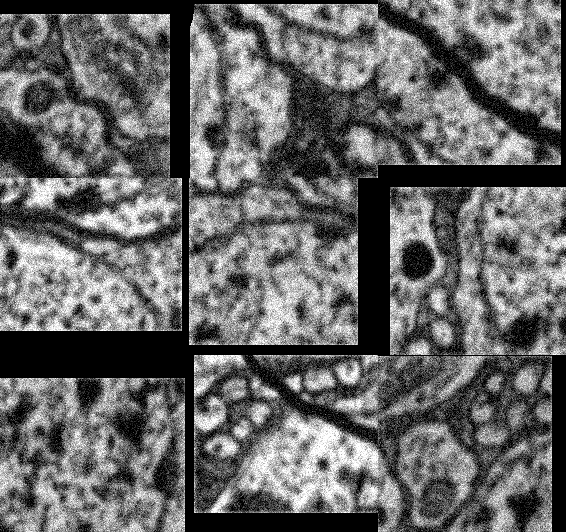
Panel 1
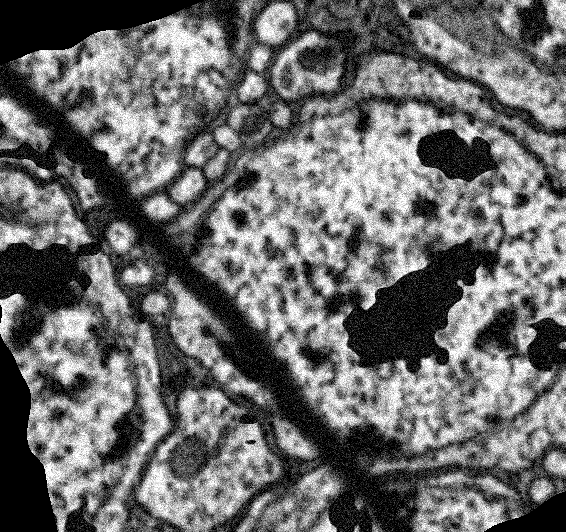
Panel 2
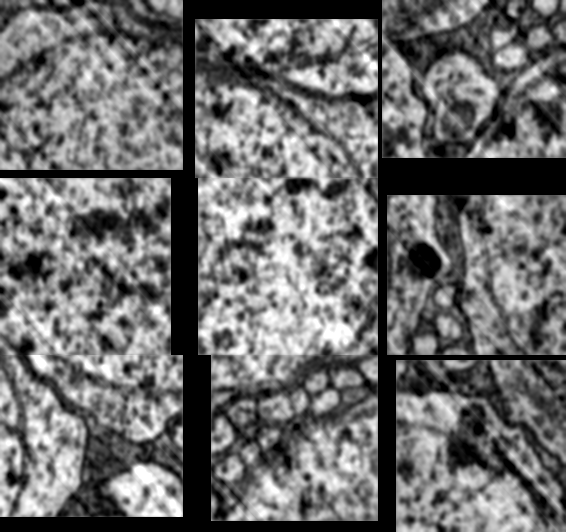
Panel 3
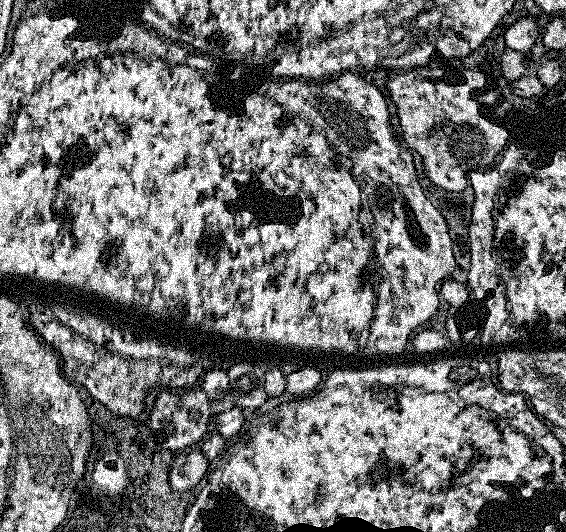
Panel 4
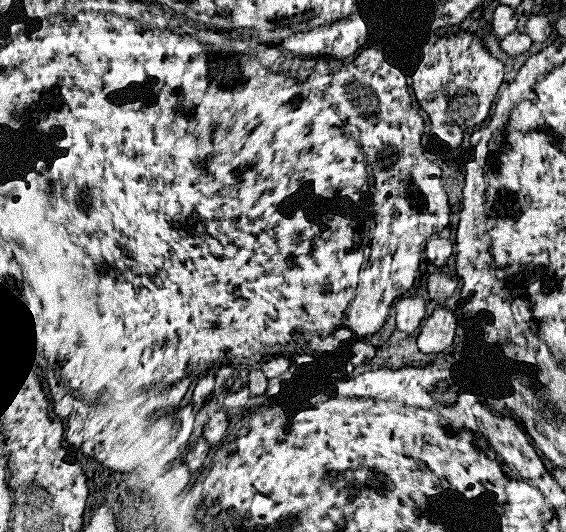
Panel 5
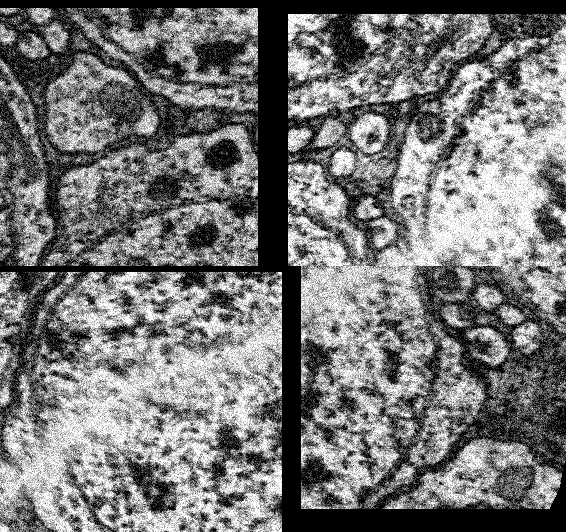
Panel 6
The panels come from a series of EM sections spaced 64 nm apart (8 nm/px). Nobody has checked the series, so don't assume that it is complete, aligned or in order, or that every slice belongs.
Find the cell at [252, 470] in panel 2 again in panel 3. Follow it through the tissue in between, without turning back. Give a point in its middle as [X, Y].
[464, 98]

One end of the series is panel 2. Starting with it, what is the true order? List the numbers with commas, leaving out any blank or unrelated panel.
2, 4, 5, 6, 1, 3

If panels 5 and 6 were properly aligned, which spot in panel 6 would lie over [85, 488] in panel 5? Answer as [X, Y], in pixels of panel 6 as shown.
[486, 440]

